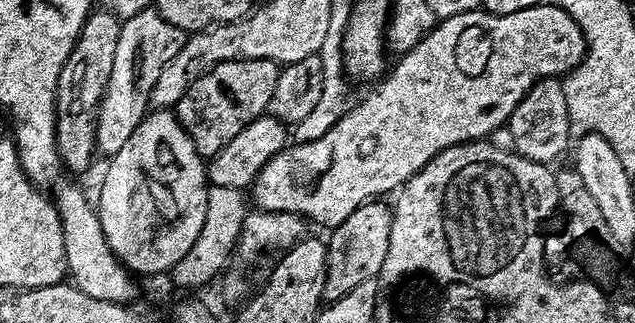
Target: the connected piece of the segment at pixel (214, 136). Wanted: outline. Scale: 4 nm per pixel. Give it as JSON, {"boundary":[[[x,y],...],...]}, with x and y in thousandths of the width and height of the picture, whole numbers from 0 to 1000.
{"boundary":[[[425,186],[345,192],[302,251],[279,310],[274,350],[317,492],[335,489],[387,384],[417,362],[425,297],[431,297],[431,272],[438,272],[441,220],[443,207]]]}

